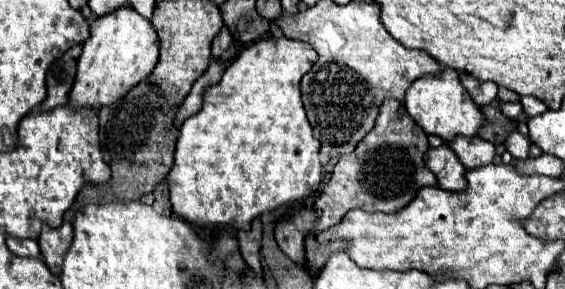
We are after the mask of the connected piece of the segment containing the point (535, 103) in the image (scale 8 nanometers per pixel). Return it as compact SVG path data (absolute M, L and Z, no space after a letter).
M522 96L522 98L520 98L520 104L522 104L526 116L538 116L538 114L542 114L542 112L548 110L546 104L540 102L540 100L536 100L534 96Z

